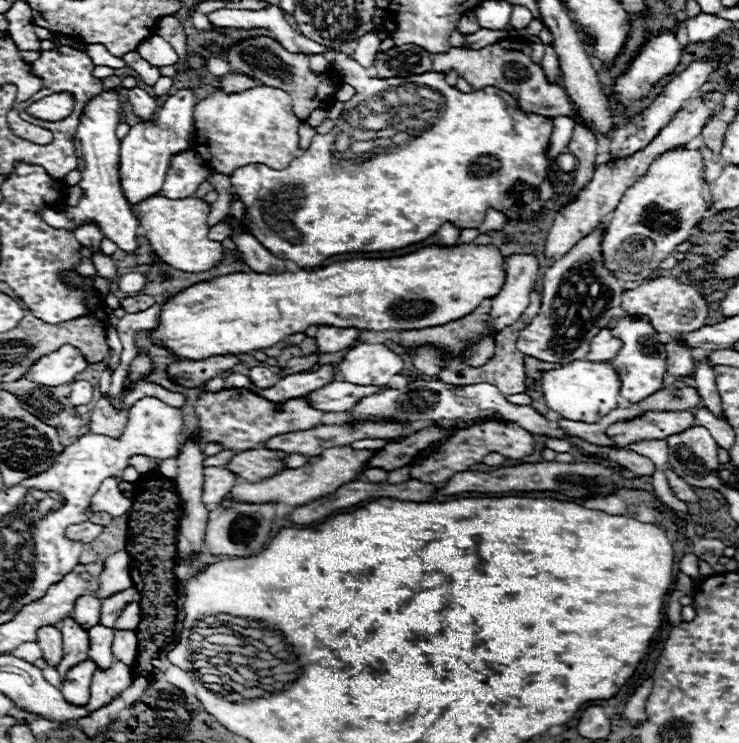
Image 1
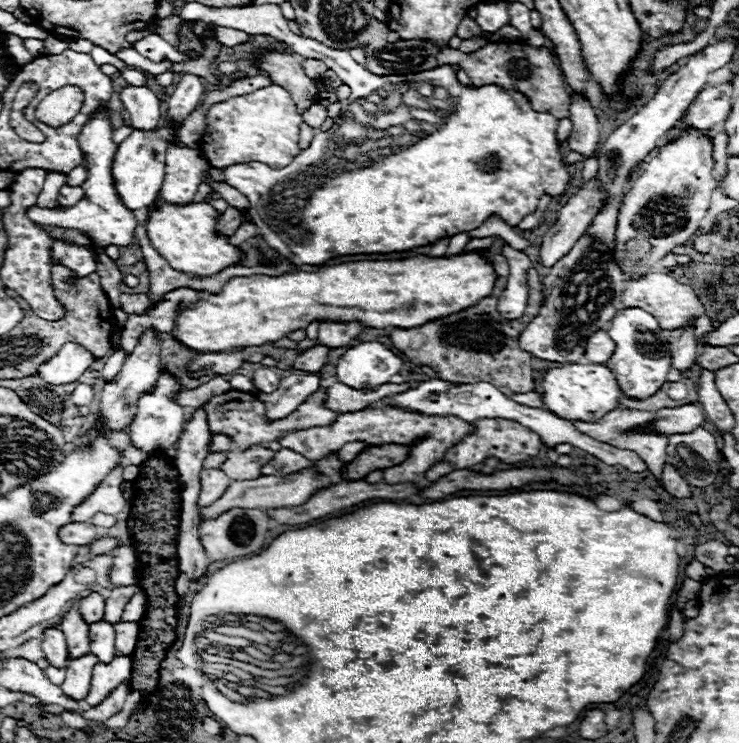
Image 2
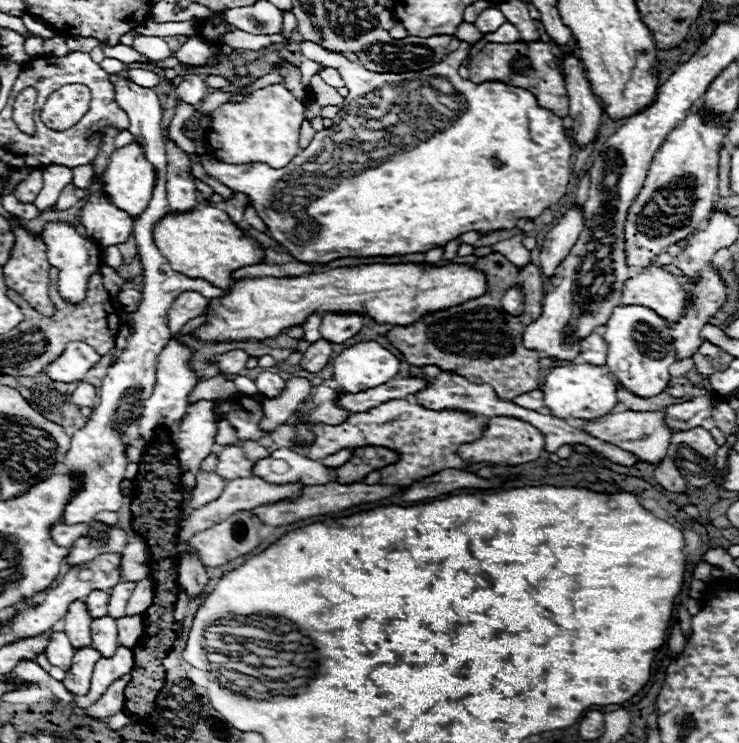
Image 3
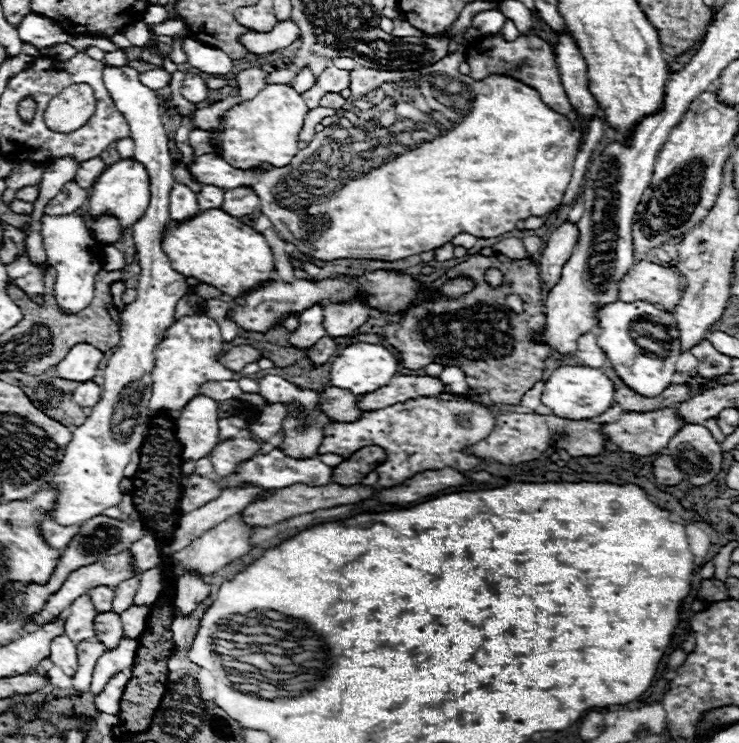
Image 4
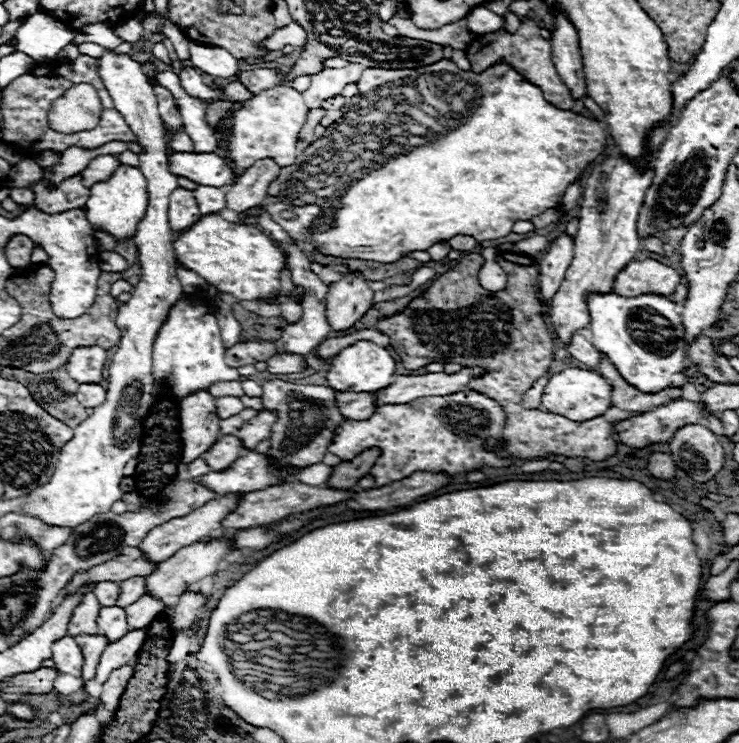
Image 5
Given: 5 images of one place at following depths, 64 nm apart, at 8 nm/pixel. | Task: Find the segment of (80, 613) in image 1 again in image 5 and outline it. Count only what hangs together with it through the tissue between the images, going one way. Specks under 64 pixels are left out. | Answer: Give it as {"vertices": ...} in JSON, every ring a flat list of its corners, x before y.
{"vertices":[[98,582,94,588,94,594,98,594,98,600,102,602,102,606,114,606,120,594,118,582]]}

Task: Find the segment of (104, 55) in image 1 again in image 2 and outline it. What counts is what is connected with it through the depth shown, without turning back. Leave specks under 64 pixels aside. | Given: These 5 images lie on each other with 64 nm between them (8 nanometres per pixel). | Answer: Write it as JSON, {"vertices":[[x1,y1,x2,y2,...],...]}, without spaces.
{"vertices":[[94,46,90,54,92,54,94,62,98,62,98,64,106,64,106,62,108,62,108,64,114,64,114,66,118,66,120,70,122,70,122,68,126,68,126,64,124,64,122,60,118,60,116,56,112,56,112,54,110,54,108,50,104,50,102,46]]}

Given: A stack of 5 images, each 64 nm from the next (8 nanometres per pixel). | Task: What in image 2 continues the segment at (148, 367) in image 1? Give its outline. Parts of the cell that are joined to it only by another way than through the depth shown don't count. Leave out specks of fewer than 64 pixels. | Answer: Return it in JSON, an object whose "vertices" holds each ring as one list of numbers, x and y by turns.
{"vertices":[[148,328,140,334,132,354,126,356,122,368,118,370,118,374,104,384,102,392,100,392,100,406,98,406,98,412,106,418,106,428,110,432,118,432,118,430,124,430,128,432,132,420,134,420,134,414,138,410,138,398,144,396,150,388,156,386,156,380,158,380,158,366,160,366,160,338,158,338,158,330,156,328]]}

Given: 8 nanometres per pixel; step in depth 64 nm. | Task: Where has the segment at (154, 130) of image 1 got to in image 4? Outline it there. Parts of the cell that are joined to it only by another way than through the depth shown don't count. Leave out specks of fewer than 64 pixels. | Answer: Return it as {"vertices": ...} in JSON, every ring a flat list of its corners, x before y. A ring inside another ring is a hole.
{"vertices":[[186,72,186,80,184,80,182,88,184,88,184,98,194,102,194,104,198,104,200,100,208,98,208,86,202,80,202,76,198,76,198,74],[118,160,92,186,92,194,90,194,90,202,88,202,88,216,90,218,114,216,114,218,118,218,120,226,126,230,144,216,144,212,148,208,148,200,150,200,148,186,150,186,150,180,148,180,148,174,140,162]]}

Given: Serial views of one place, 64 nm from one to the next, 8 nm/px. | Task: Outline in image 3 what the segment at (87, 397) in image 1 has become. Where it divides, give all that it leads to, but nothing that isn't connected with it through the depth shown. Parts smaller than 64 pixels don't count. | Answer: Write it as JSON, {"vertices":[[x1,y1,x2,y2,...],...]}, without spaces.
{"vertices":[[80,382,78,388,72,392,70,398,72,398,72,402,74,402,76,406,80,406,80,408,84,408,84,406,94,406,96,400,98,400,98,390,96,390,92,384,88,384,88,382]]}

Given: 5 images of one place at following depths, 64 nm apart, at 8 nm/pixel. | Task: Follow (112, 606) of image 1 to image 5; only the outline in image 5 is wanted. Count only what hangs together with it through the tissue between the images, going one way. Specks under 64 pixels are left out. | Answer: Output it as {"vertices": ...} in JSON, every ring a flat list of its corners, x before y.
{"vertices":[[128,578,120,584,120,598,116,606,130,606,130,602,136,602,146,590,146,578]]}

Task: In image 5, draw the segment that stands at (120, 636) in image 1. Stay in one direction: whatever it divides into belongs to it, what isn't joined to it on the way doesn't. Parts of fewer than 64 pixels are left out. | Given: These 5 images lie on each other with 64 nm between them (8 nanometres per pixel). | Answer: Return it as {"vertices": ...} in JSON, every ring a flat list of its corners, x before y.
{"vertices":[[148,592,142,598,138,598,138,602,126,606,126,616,128,616,128,622,130,622,130,630,148,626,162,612,164,606,166,604,160,598,154,598]]}

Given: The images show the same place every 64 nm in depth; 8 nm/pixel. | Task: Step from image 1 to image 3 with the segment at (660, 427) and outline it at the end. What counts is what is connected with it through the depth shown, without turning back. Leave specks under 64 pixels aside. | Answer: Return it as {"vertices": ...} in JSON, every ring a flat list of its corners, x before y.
{"vertices":[[696,396,692,400,686,400,682,404,674,404,664,408,666,412,666,422,672,430,688,430,690,426,698,426,700,420,706,420,712,416,712,396]]}

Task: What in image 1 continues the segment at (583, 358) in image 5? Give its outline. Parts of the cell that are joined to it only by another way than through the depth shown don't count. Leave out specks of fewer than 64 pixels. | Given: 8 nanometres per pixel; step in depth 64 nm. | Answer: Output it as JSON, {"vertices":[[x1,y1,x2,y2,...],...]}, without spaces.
{"vertices":[[602,328,602,330,590,340,588,360,608,362,608,360,612,360,612,358,618,354,620,348,622,348,622,342,620,342,618,338,614,338,608,328]]}

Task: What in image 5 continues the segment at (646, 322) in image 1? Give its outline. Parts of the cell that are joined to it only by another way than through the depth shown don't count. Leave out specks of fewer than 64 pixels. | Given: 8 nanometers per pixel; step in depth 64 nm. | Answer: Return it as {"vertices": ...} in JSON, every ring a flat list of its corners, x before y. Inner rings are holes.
{"vertices":[[616,292,586,294,586,302,590,308,590,332,594,346,608,356,608,360,616,366,616,370,638,390,656,392,672,386,672,376,684,372,684,356,686,356,686,338,684,324,678,310,678,304,660,294,640,294,634,298,620,296],[632,322,652,322,660,326,658,332,642,332,630,328]]}

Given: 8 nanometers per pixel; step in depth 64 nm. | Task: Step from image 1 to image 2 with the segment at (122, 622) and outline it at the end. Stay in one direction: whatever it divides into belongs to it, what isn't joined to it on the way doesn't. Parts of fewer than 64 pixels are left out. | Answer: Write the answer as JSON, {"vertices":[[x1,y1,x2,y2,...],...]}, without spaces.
{"vertices":[[136,586,134,596,130,598,130,602,124,608,122,620,124,622,138,622,142,618,142,614,146,612,146,608,148,608,148,596,146,596,146,592,140,586]]}

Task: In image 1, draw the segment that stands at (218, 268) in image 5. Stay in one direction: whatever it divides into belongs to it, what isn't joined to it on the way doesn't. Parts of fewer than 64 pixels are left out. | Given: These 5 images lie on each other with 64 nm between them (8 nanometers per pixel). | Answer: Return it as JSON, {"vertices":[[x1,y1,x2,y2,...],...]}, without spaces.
{"vertices":[[152,196,138,206,132,206,132,210,140,216,140,226,144,230,144,238,150,242,152,250,172,268,182,272,206,272,218,266,226,250,220,242,212,242,208,238,208,212,210,204,196,198,184,198,184,200,170,200,164,196]]}

